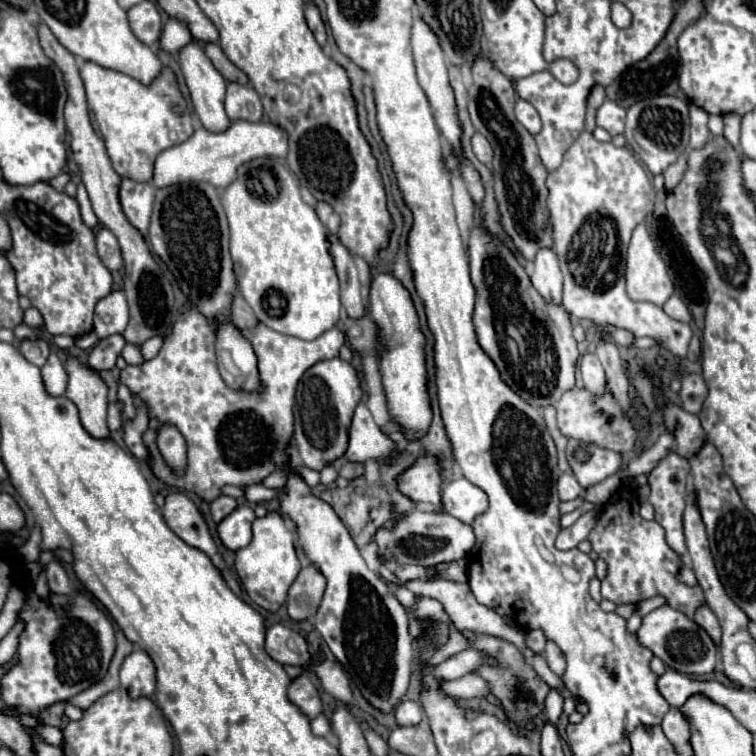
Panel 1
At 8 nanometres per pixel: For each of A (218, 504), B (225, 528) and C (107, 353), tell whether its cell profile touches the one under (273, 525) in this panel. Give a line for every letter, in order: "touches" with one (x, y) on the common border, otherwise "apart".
A: apart
B: touches (251, 537)
C: apart

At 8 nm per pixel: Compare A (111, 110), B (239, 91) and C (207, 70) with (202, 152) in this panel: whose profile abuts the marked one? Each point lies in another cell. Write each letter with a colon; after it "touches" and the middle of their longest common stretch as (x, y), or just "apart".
A: touches (169, 148)
B: touches (248, 120)
C: touches (215, 131)

